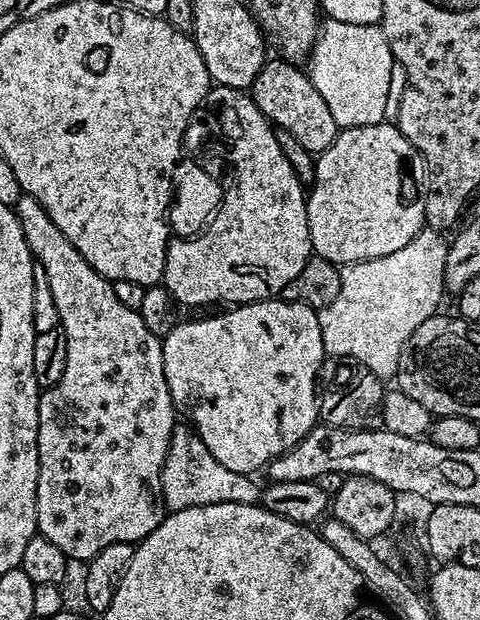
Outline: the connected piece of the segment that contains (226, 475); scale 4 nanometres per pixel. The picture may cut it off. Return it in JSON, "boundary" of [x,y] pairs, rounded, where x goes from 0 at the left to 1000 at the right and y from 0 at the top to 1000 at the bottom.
{"boundary":[[[369,682],[363,689],[333,771],[342,819],[363,827],[446,811],[531,815],[538,808],[538,782],[525,777],[527,771],[515,763],[479,760],[479,753],[463,753],[463,747],[454,747],[454,740],[438,734],[438,721],[421,715],[408,694],[392,682]]]}

